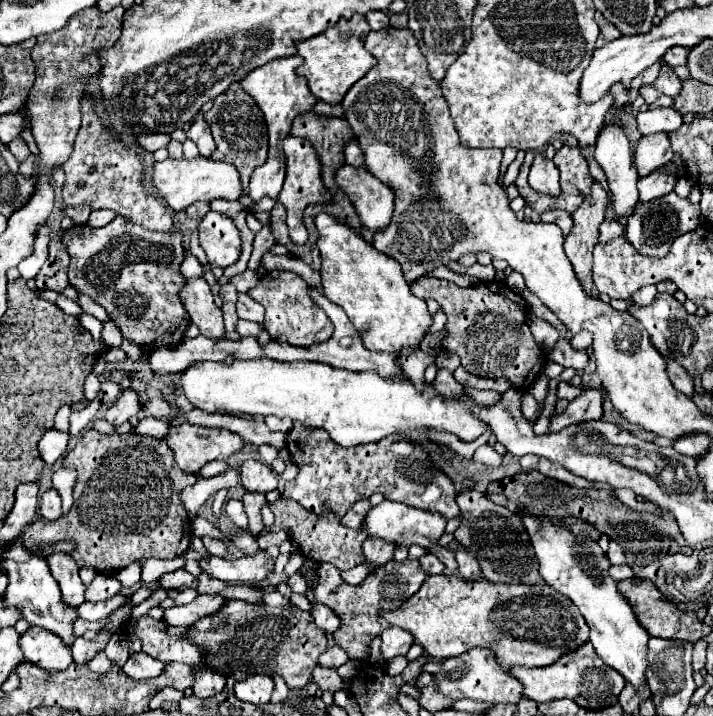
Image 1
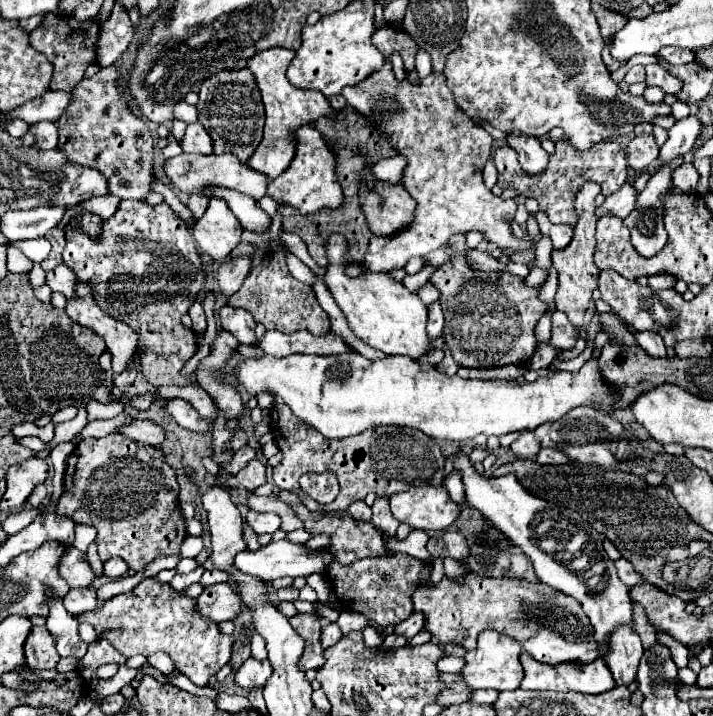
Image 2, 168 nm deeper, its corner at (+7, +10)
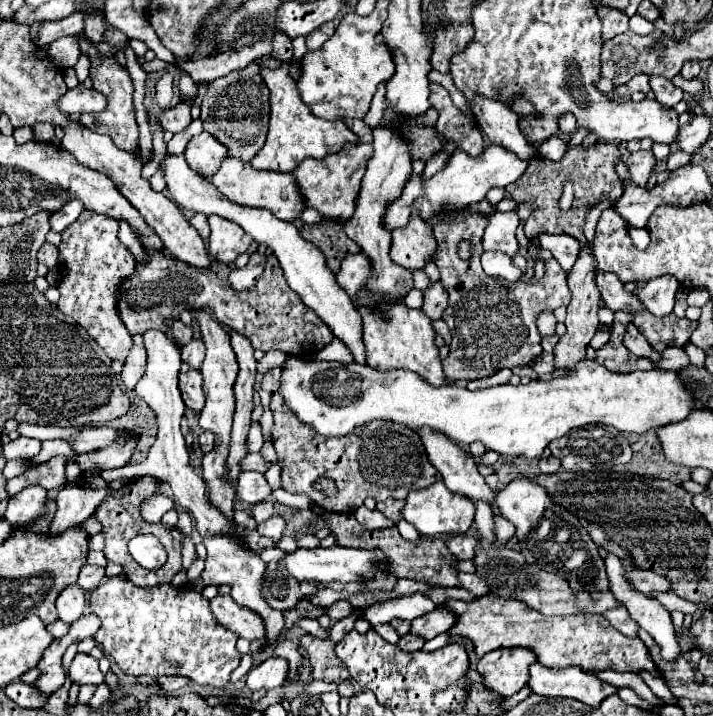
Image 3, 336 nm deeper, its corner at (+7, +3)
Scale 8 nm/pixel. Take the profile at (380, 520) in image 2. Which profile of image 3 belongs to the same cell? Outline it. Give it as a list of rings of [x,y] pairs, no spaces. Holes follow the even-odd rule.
[[[387,499],[387,501],[379,501],[379,503],[377,503],[377,509],[379,509],[385,517],[389,517],[389,519],[393,519],[393,521],[399,521],[399,519],[401,519],[401,509],[403,509],[403,505],[405,505],[405,501]]]

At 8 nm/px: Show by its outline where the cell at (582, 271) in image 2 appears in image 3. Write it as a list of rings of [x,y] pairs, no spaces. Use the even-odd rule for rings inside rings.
[[[585,245],[581,249],[581,257],[577,259],[577,263],[573,265],[571,273],[567,275],[567,281],[569,281],[569,289],[571,289],[571,303],[567,307],[567,319],[565,319],[565,325],[567,325],[567,333],[559,339],[559,343],[555,345],[553,349],[553,357],[555,357],[555,371],[557,369],[573,369],[581,359],[585,359],[585,351],[587,351],[587,345],[589,341],[593,339],[593,335],[597,333],[599,329],[599,319],[597,319],[597,303],[601,299],[601,293],[595,285],[595,273],[593,273],[593,255],[589,251],[589,245]]]

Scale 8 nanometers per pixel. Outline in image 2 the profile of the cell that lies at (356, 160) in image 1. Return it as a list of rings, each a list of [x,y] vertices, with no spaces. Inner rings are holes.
[[[391,156],[391,158],[381,158],[381,160],[365,160],[367,170],[375,174],[377,180],[387,180],[391,184],[401,184],[401,170],[405,168],[405,158],[401,156]]]

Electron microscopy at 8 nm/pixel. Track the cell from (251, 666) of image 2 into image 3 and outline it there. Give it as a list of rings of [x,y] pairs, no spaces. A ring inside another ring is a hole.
[[[269,657],[261,665],[257,665],[249,671],[247,687],[251,691],[281,687],[287,681],[287,673],[289,673],[289,663],[285,659]]]

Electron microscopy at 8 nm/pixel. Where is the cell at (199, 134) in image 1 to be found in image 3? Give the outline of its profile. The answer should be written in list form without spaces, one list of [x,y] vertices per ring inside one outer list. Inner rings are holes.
[[[207,131],[195,135],[185,149],[185,159],[189,167],[207,179],[211,179],[213,173],[217,173],[225,157],[227,157],[227,147],[221,145]]]

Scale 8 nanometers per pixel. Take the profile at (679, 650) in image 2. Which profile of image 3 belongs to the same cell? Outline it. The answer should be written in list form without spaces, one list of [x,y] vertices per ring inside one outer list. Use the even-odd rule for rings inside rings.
[[[607,555],[605,567],[615,599],[629,611],[631,619],[657,641],[663,659],[675,661],[681,655],[681,649],[677,645],[669,611],[657,599],[645,597],[643,593],[633,593],[633,589],[625,585],[625,575],[621,573],[621,561],[617,561],[617,557]]]

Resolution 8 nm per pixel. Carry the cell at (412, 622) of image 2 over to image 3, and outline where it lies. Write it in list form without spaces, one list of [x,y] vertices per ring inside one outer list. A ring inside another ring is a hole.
[[[439,607],[413,619],[411,633],[421,635],[425,639],[433,639],[439,633],[447,633],[455,623],[457,623],[457,615],[445,607]]]

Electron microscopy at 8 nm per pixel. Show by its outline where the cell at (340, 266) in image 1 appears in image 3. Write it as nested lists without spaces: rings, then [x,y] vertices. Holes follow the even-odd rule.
[[[385,305],[381,309],[381,313],[373,313],[369,309],[359,309],[361,317],[363,317],[363,337],[365,337],[365,349],[369,353],[369,365],[373,369],[379,371],[389,371],[389,369],[409,369],[421,375],[421,379],[425,379],[427,383],[439,387],[445,383],[445,373],[443,373],[443,365],[441,365],[441,357],[439,357],[439,349],[435,345],[435,329],[431,325],[431,319],[421,311],[421,309],[409,309],[405,305]],[[383,315],[389,317],[389,321],[383,319]]]

